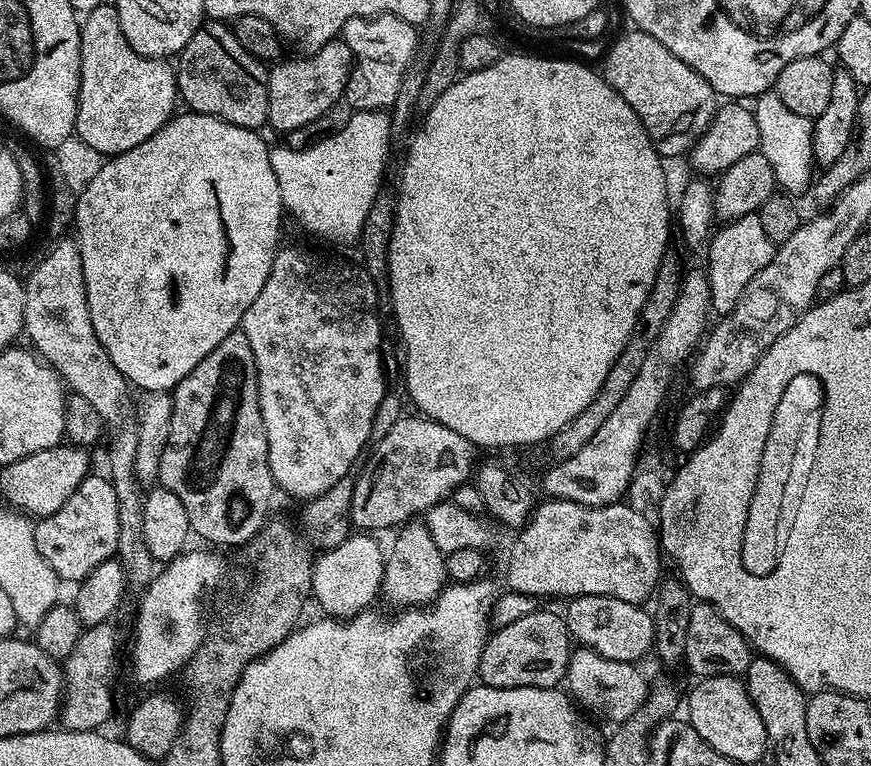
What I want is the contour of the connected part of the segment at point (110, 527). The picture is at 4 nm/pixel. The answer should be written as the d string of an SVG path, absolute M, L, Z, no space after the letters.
M90 474L58 510L49 516L41 516L34 524L34 542L38 546L38 554L50 562L50 566L56 571L61 581L81 582L87 578L91 571L101 566L107 560L116 556L118 546L118 494L114 492L114 486L107 475L96 476Z

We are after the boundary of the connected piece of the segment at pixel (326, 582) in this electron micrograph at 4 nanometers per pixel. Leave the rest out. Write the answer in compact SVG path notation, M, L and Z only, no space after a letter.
M356 532L342 541L334 548L321 551L313 561L312 566L312 593L313 599L317 600L323 612L331 619L348 619L357 616L358 613L369 609L374 598L381 593L384 583L386 554L379 544L364 532Z

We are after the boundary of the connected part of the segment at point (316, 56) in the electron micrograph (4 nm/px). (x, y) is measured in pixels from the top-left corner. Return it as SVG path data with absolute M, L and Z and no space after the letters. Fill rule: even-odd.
M343 38L330 41L317 52L300 54L297 60L284 60L268 73L268 124L287 134L306 122L314 122L318 114L326 114L334 102L344 95L354 61L350 46Z

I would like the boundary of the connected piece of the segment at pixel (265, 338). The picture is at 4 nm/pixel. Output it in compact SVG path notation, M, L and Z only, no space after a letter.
M284 246L277 251L274 266L270 266L270 278L266 278L266 286L262 286L262 294L254 298L250 310L246 310L244 315L242 331L246 334L246 338L250 338L250 350L254 350L254 366L258 374L258 402L266 430L272 483L279 491L281 488L282 491L297 496L301 502L321 496L330 486L334 486L334 482L349 475L353 471L352 463L356 459L357 461L361 459L362 453L372 440L372 423L386 391L386 383L384 384L386 361L382 355L382 343L380 344L380 320L376 317L376 290L378 284L367 275L363 267L356 265L355 268L344 260L335 260L334 257L323 256L320 252L307 252L304 248Z

